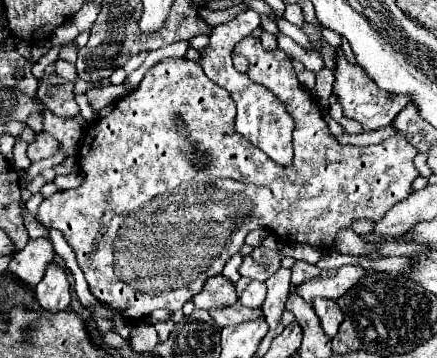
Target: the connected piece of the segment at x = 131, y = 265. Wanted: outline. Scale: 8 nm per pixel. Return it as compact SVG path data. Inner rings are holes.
M247 36L243 38L237 46L235 46L235 52L243 54L247 60L249 60L249 72L247 76L257 82L257 84L263 84L265 88L269 88L285 106L287 106L287 112L293 116L295 120L295 128L293 128L293 164L289 166L281 166L277 162L273 162L269 156L265 156L263 150L259 150L257 146L253 146L247 138L239 136L235 130L233 130L233 120L235 120L235 114L237 114L236 104L221 88L217 86L213 80L209 80L201 66L197 66L197 62L191 62L191 60L185 60L185 58L177 58L177 60L163 60L159 62L157 66L153 66L145 78L141 80L141 84L125 98L121 98L109 116L97 120L95 124L91 122L89 128L87 128L87 134L85 134L85 140L83 140L83 146L79 150L79 170L83 172L83 182L79 188L73 188L73 190L61 190L61 192L55 192L53 196L45 198L41 202L41 206L37 208L37 220L45 226L45 228L57 228L67 244L73 248L75 256L77 256L77 262L85 274L85 280L89 284L89 292L97 298L97 302L101 302L103 306L111 308L111 310L117 310L125 320L141 320L141 318L147 318L153 310L157 308L163 308L167 312L177 312L183 308L183 304L187 300L191 300L195 294L199 294L203 290L203 284L207 278L211 276L217 276L221 274L225 262L235 256L241 246L245 244L245 236L257 228L265 228L265 230L271 230L273 234L277 234L283 242L301 242L301 244L311 244L311 246L321 246L321 248L331 248L333 242L335 242L335 234L341 230L341 228L349 228L353 220L357 218L369 218L373 222L377 222L377 218L385 216L385 210L389 210L393 204L401 202L405 196L409 196L411 192L411 182L419 176L419 172L411 164L411 146L409 142L405 142L405 138L401 138L401 134L395 134L391 136L389 140L381 142L381 144L373 144L373 146L341 146L335 136L329 132L325 120L320 110L319 105L311 98L311 94L307 94L307 90L299 84L297 80L297 74L293 70L293 62L291 58L283 52L283 50L265 50L261 46L261 40L253 38L253 36ZM175 114L181 114L181 118L187 122L187 128L189 128L189 140L185 140L179 130L175 128L173 124L173 118ZM191 144L197 144L199 150L207 152L209 158L211 158L211 168L209 170L195 170L191 160L189 160L189 150L191 150Z

